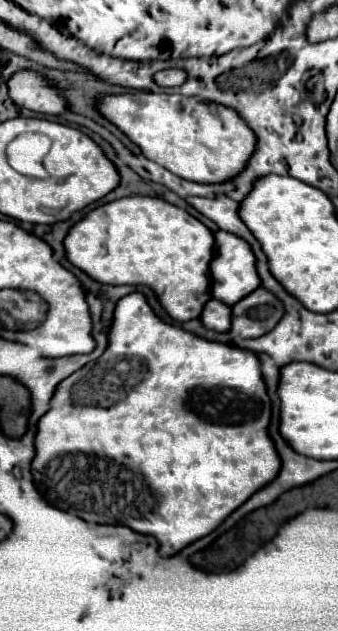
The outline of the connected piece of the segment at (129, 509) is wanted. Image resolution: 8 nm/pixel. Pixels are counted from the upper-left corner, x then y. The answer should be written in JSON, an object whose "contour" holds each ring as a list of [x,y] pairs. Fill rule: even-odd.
{"contour":[[[140,292],[128,294],[118,302],[108,338],[108,350],[98,364],[92,370],[78,370],[60,382],[52,408],[40,418],[36,456],[32,460],[34,482],[52,506],[86,522],[122,524],[140,534],[156,536],[160,554],[174,556],[188,544],[214,532],[242,502],[280,472],[282,460],[268,432],[272,400],[266,392],[262,366],[252,350],[210,342],[168,324],[156,316]]]}

